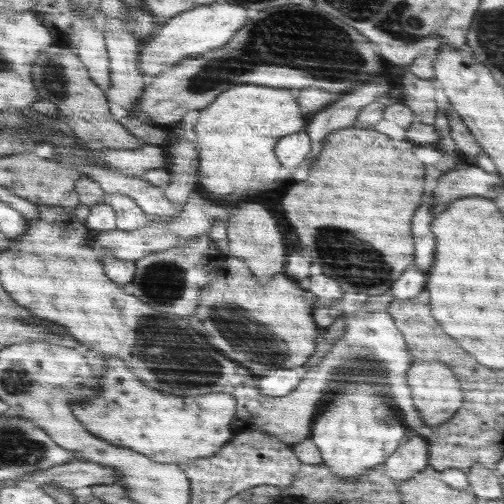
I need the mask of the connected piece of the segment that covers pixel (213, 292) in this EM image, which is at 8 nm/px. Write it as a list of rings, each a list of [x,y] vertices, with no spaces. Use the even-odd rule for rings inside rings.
[[[226,258],[224,266],[221,270],[217,270],[214,280],[202,288],[198,306],[195,315],[198,320],[204,324],[204,330],[208,334],[204,334],[204,338],[216,348],[220,350],[226,358],[230,358],[232,362],[238,362],[240,366],[248,368],[250,372],[254,372],[256,376],[264,376],[270,370],[278,370],[278,368],[296,368],[302,366],[316,350],[314,344],[314,336],[318,334],[318,328],[312,320],[312,308],[304,302],[304,290],[290,278],[286,278],[284,274],[272,276],[272,280],[266,284],[266,290],[258,290],[257,278],[250,274],[251,270],[244,264],[243,260],[236,258]]]

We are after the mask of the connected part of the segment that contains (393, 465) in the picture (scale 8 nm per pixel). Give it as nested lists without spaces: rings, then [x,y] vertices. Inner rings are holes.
[[[412,436],[404,446],[396,449],[392,456],[386,460],[388,476],[394,484],[412,478],[412,474],[421,472],[428,464],[428,448],[420,436]]]

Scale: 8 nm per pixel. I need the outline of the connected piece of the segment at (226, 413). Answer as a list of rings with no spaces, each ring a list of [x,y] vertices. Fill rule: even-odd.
[[[116,356],[106,360],[106,372],[98,380],[100,396],[86,402],[74,402],[76,416],[100,440],[136,450],[156,462],[186,462],[208,458],[233,439],[231,424],[236,414],[236,400],[230,394],[210,392],[204,396],[180,398],[146,386]]]

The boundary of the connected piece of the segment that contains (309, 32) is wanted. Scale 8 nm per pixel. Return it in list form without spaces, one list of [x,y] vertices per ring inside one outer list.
[[[311,3],[271,6],[259,10],[256,16],[249,18],[222,48],[206,51],[193,59],[183,59],[168,72],[151,78],[129,116],[140,122],[168,127],[181,122],[189,110],[207,107],[230,86],[314,86],[342,94],[346,90],[352,90],[354,86],[364,84],[372,76],[382,74],[382,70],[384,66],[376,52],[376,44],[364,38],[360,31],[354,28],[348,30],[348,24],[330,16],[317,5]]]

